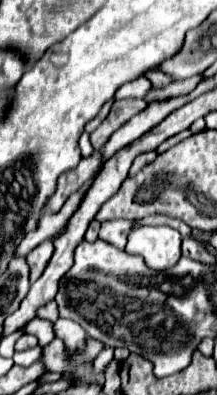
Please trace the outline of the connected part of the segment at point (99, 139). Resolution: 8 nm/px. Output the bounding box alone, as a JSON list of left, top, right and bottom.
[90,98,146,150]

